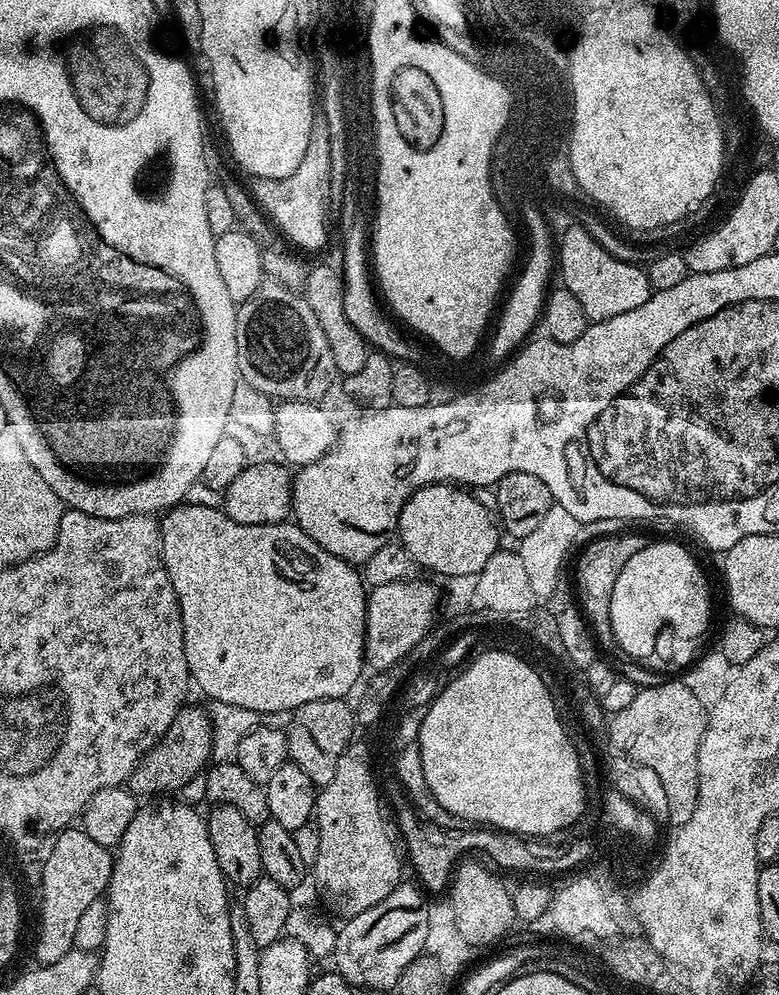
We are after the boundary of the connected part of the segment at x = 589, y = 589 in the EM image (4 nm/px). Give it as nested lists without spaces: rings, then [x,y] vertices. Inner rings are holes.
[[[624,532],[621,536],[600,536],[597,540],[592,540],[584,549],[579,549],[576,560],[576,580],[574,579],[574,591],[576,599],[580,605],[580,611],[588,619],[588,627],[592,630],[592,635],[596,637],[596,642],[601,653],[617,651],[614,630],[610,626],[610,594],[614,594],[614,582],[618,582],[618,574],[622,574],[626,562],[638,554],[646,543],[645,537],[631,536]]]

